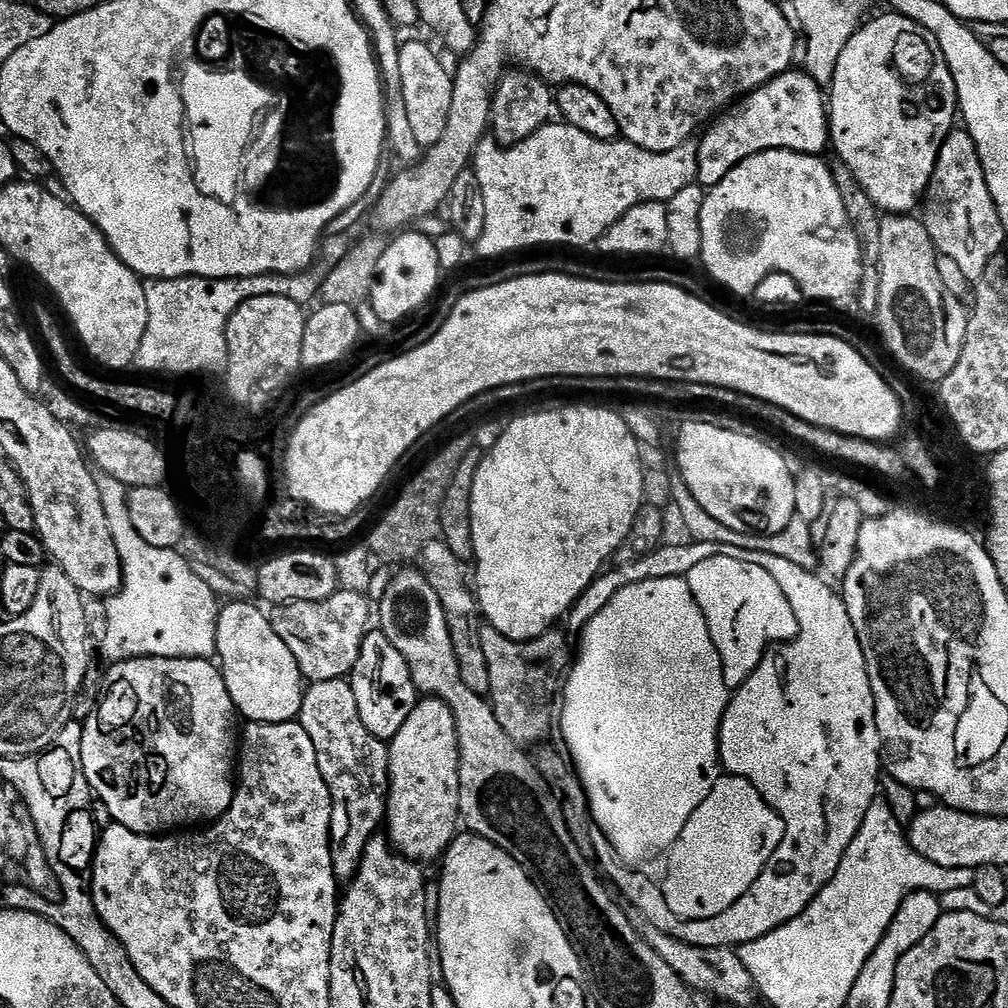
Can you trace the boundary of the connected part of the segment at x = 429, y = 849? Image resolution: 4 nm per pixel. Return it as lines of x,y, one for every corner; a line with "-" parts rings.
424,698
416,703
410,718
402,722
402,730
388,744
386,835
392,847
408,860
439,861
456,839
460,823
460,743
456,719
446,702

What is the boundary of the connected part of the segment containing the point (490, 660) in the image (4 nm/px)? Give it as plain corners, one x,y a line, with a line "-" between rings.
485,623
481,627
482,654
486,654
486,666
490,670
488,696
494,714
516,744
529,746
535,740
549,739
547,724
550,722
550,703
558,684
558,675
567,660
565,645
569,637
563,631
549,630
536,640
511,640
494,626

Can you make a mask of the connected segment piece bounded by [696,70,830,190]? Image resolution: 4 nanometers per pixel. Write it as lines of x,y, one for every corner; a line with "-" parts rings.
796,71
783,72
756,91
749,92
739,102
733,103
699,137
701,140
696,151
696,174
705,189
711,190
739,163
751,161
766,150
820,156
824,152
823,148
829,147
825,89
806,71

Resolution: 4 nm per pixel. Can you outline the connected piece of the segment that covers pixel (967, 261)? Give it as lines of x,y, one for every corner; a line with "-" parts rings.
953,130
942,142
928,191
922,197
922,219
937,253
955,261
971,282
986,274
990,258
1001,255
1006,229
998,218
990,186
986,186
974,138
967,130

